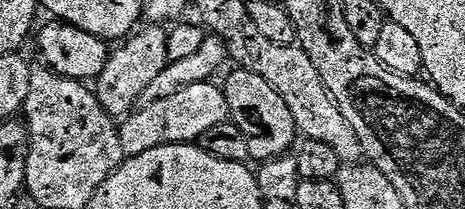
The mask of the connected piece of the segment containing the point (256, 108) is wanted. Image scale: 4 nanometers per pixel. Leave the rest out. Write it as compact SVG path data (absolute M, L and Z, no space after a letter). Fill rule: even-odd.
M234 68L226 82L224 81L224 89L230 109L229 121L234 122L240 132L244 132L248 140L248 152L255 163L261 164L269 158L280 158L293 147L296 127L292 112L288 104L284 104L284 96L280 96L280 92L276 92L276 88L268 84L264 76L251 70Z

